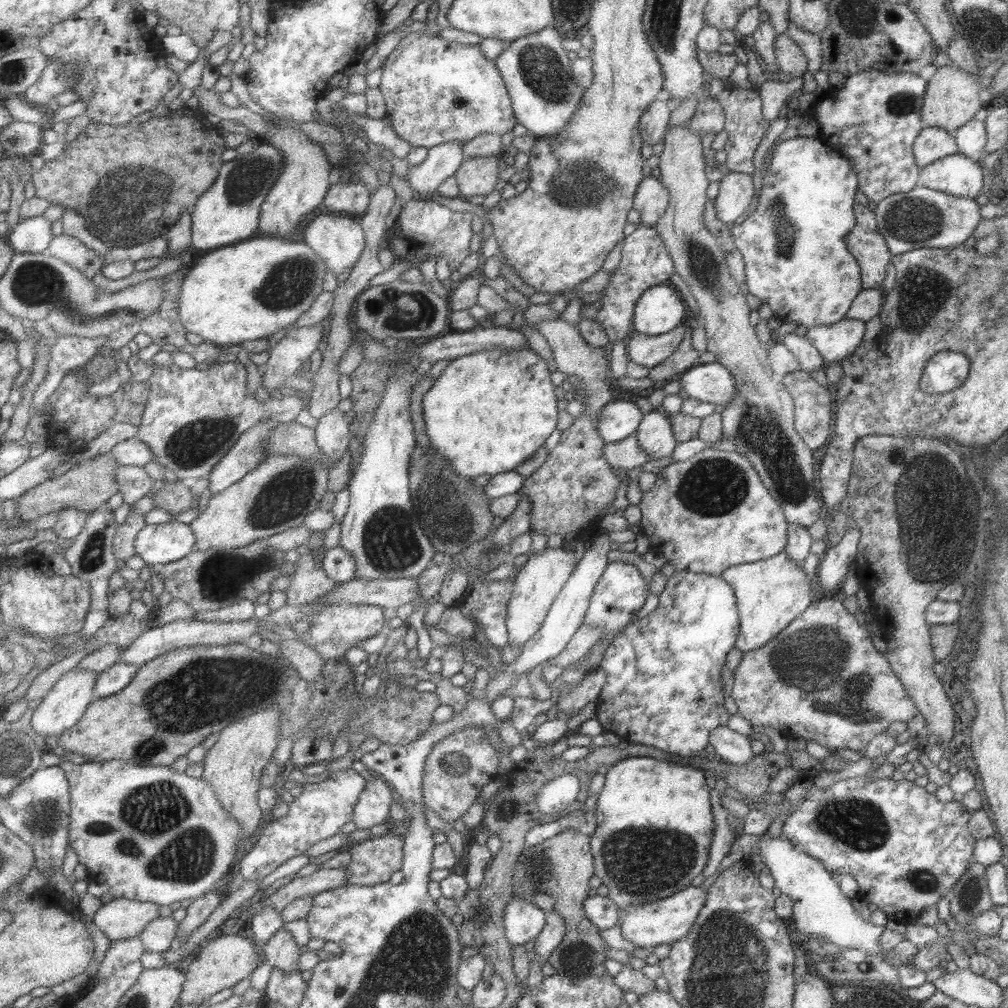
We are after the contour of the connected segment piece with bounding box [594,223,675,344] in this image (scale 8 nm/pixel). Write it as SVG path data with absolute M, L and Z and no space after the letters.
M636 225L636 230L632 234L626 237L624 246L621 251L621 262L618 269L611 274L611 280L608 287L603 291L604 296L600 298L601 308L598 310L594 319L605 328L606 335L610 337L610 344L614 344L614 341L618 339L627 340L629 336L634 332L633 318L636 316L636 304L640 300L642 294L646 290L653 288L660 284L669 283L670 277L675 274L675 266L668 249L666 248L664 240L655 227L642 225Z

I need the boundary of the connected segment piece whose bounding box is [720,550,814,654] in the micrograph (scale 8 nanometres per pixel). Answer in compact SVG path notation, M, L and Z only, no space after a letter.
M786 550L770 558L730 566L720 576L735 590L740 618L735 648L743 654L765 646L814 602L812 582Z

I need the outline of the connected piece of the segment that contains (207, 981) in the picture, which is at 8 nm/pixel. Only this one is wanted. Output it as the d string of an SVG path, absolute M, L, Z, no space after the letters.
M228 935L208 941L202 945L202 951L189 966L189 980L186 983L180 1002L180 1007L186 1005L201 1005L209 998L222 992L224 988L234 988L262 966L262 956L250 936Z

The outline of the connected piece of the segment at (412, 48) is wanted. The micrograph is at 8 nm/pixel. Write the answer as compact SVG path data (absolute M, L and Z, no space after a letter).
M415 31L406 35L398 47L390 54L383 67L380 84L388 102L389 117L402 138L414 147L436 146L450 142L470 143L484 134L504 136L518 126L513 95L498 63L486 57L480 44L449 42L439 34L431 35Z

